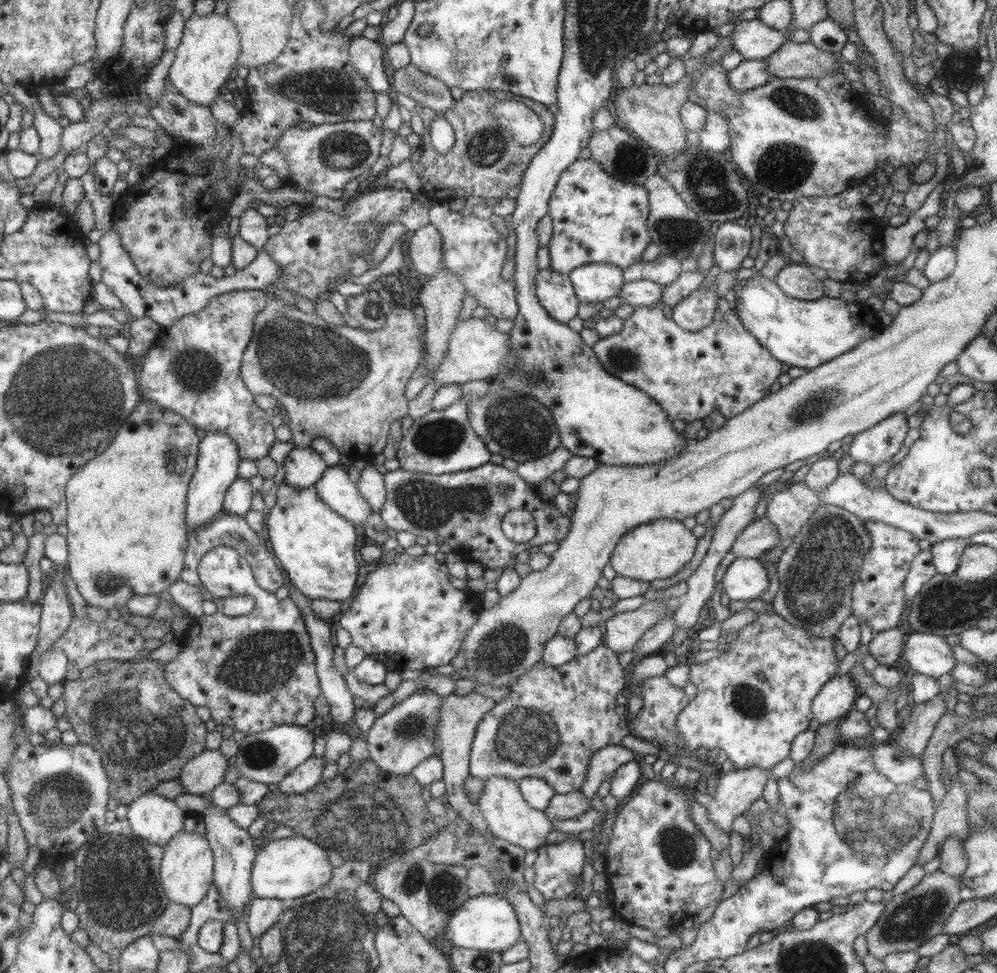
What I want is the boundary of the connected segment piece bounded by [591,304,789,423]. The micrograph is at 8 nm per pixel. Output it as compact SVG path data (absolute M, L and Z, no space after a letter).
M657 304L634 307L624 320L622 330L599 338L591 350L609 376L615 376L649 396L669 420L683 420L685 423L703 420L711 412L719 412L726 419L739 415L755 402L765 399L770 394L769 387L789 368L757 343L733 310L721 314L717 309L709 325L698 332L688 332L665 318Z

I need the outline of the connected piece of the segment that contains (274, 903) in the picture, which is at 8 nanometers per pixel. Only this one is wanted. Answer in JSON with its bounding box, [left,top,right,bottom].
[247,897,285,937]

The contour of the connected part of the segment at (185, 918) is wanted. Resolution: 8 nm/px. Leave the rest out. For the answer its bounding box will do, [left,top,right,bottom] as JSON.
[149,902,190,939]

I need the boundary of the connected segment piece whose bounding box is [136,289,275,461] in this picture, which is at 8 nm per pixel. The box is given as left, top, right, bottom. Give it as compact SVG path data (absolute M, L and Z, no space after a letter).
M239 289L211 297L205 307L189 313L159 334L154 344L144 353L141 372L137 378L138 392L142 400L156 403L160 408L183 416L189 424L205 432L223 432L237 444L240 460L257 461L269 454L274 430L269 423L269 412L260 410L247 391L240 376L243 352L252 336L253 317L265 307L266 293L259 289Z

